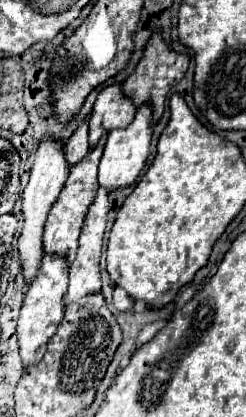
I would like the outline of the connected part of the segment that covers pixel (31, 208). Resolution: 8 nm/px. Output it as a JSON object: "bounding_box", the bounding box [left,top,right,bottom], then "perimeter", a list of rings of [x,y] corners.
{"bounding_box":[18,138,70,286],"perimeter":[[[44,138],[36,150],[34,156],[34,168],[30,172],[30,182],[22,194],[22,216],[24,216],[24,226],[18,238],[18,254],[20,254],[20,264],[22,264],[22,276],[26,286],[36,278],[40,270],[40,260],[44,256],[44,246],[42,246],[42,234],[44,234],[44,220],[48,218],[48,212],[52,208],[52,202],[58,200],[58,194],[64,186],[64,180],[68,178],[70,166],[66,164],[64,158],[64,148],[58,146],[52,138]]]}

